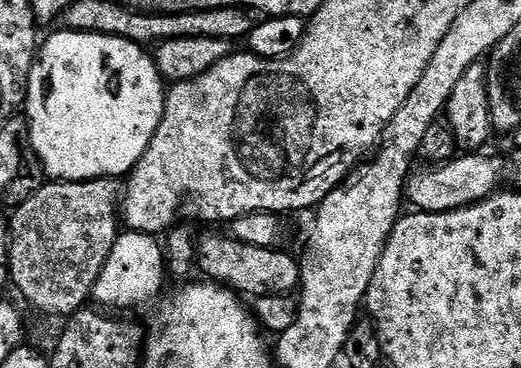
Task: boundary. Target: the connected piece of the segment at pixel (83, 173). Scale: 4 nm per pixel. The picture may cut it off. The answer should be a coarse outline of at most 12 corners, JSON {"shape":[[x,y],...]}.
{"shape":[[59,32],[28,77],[53,182],[123,178],[164,114],[155,60]]}

